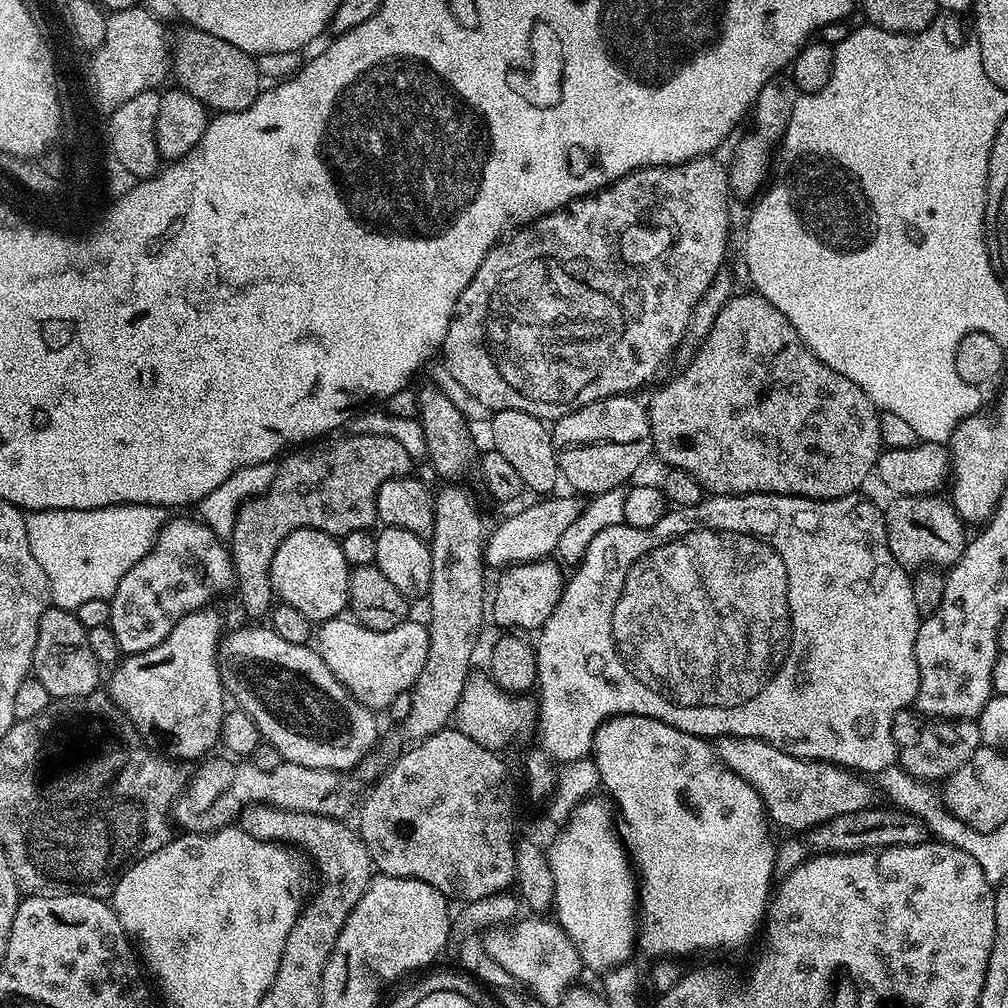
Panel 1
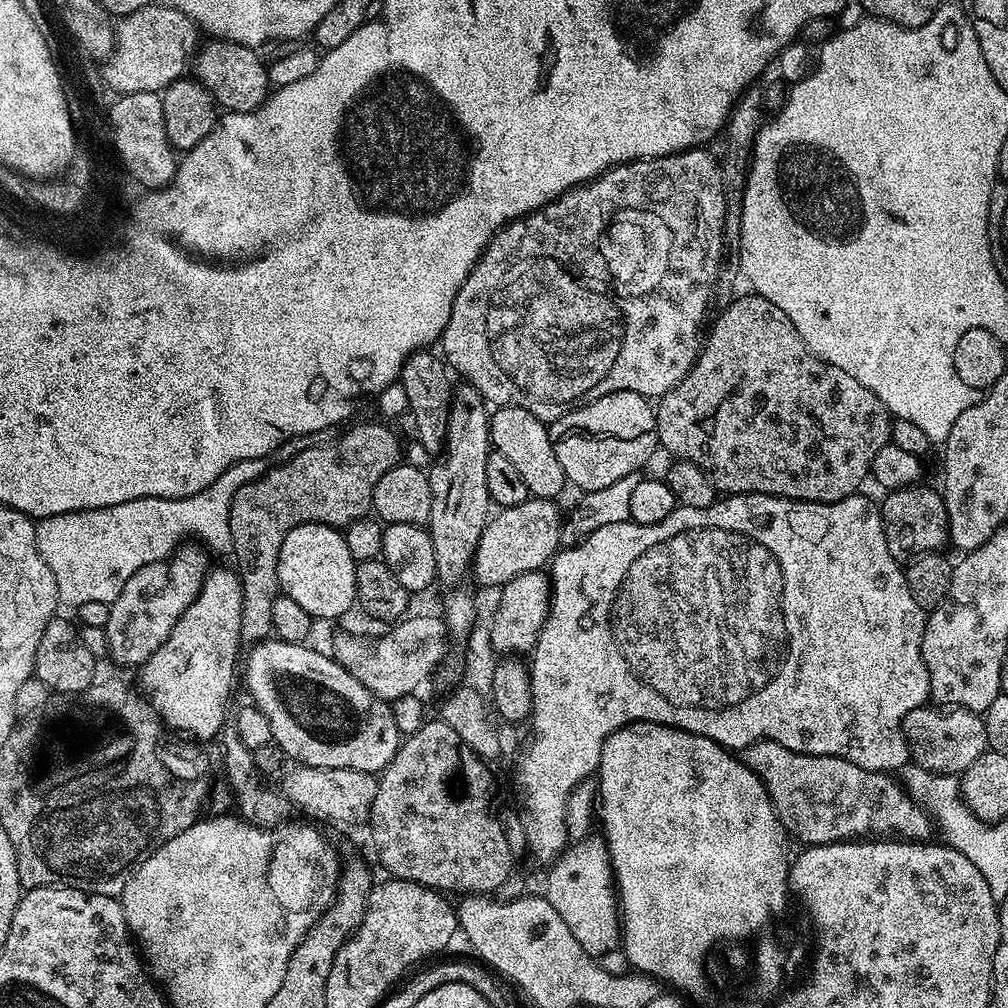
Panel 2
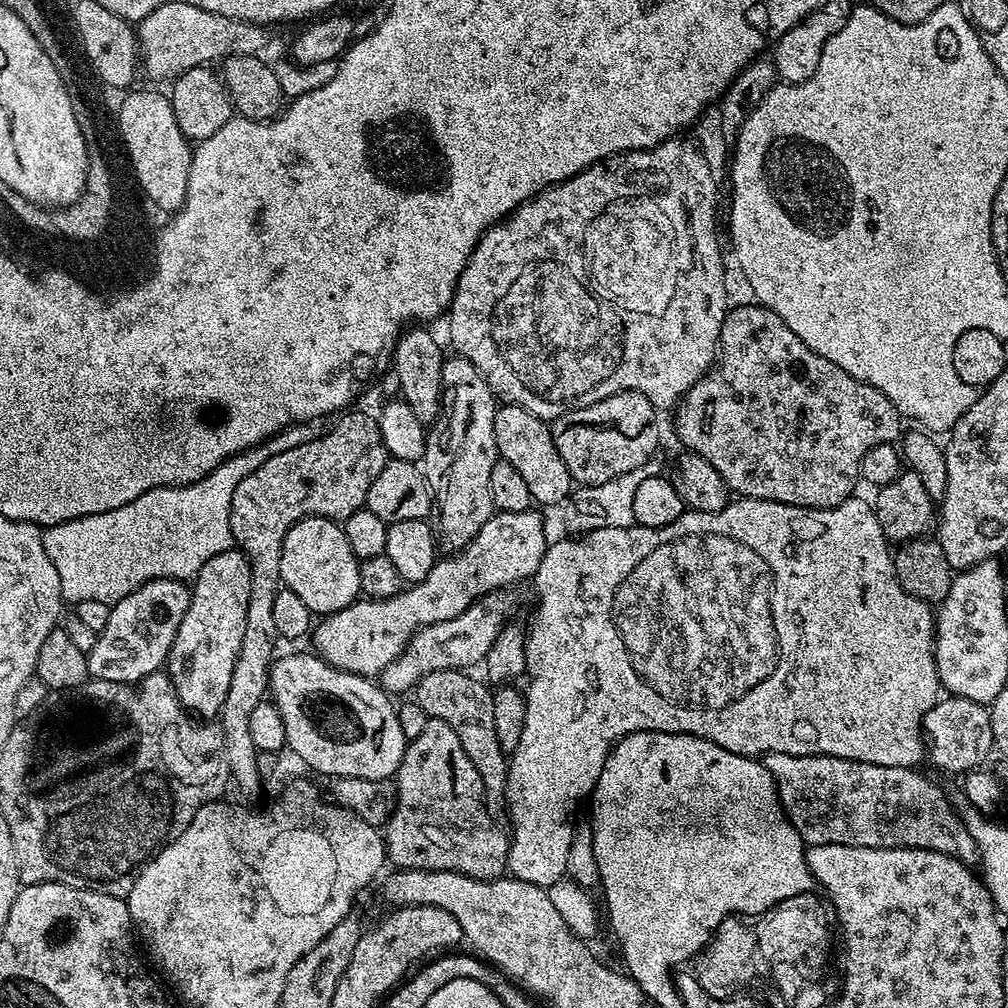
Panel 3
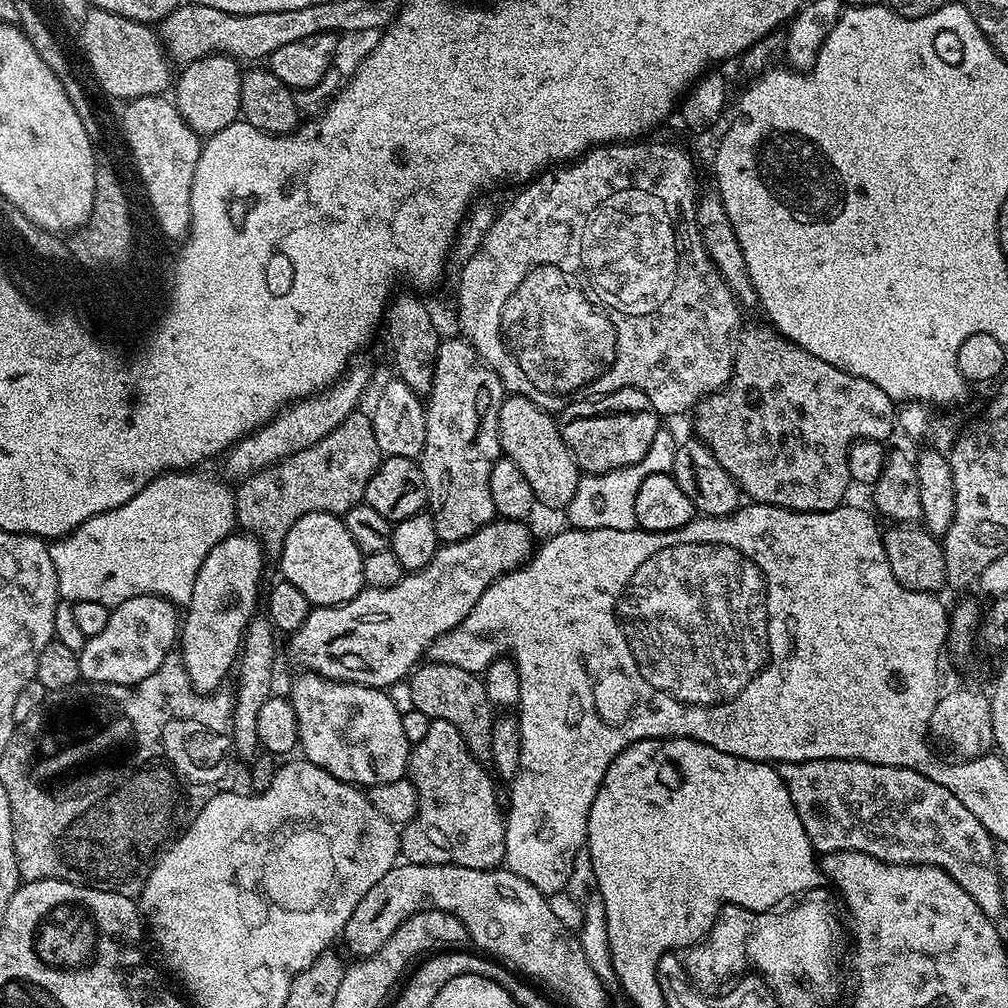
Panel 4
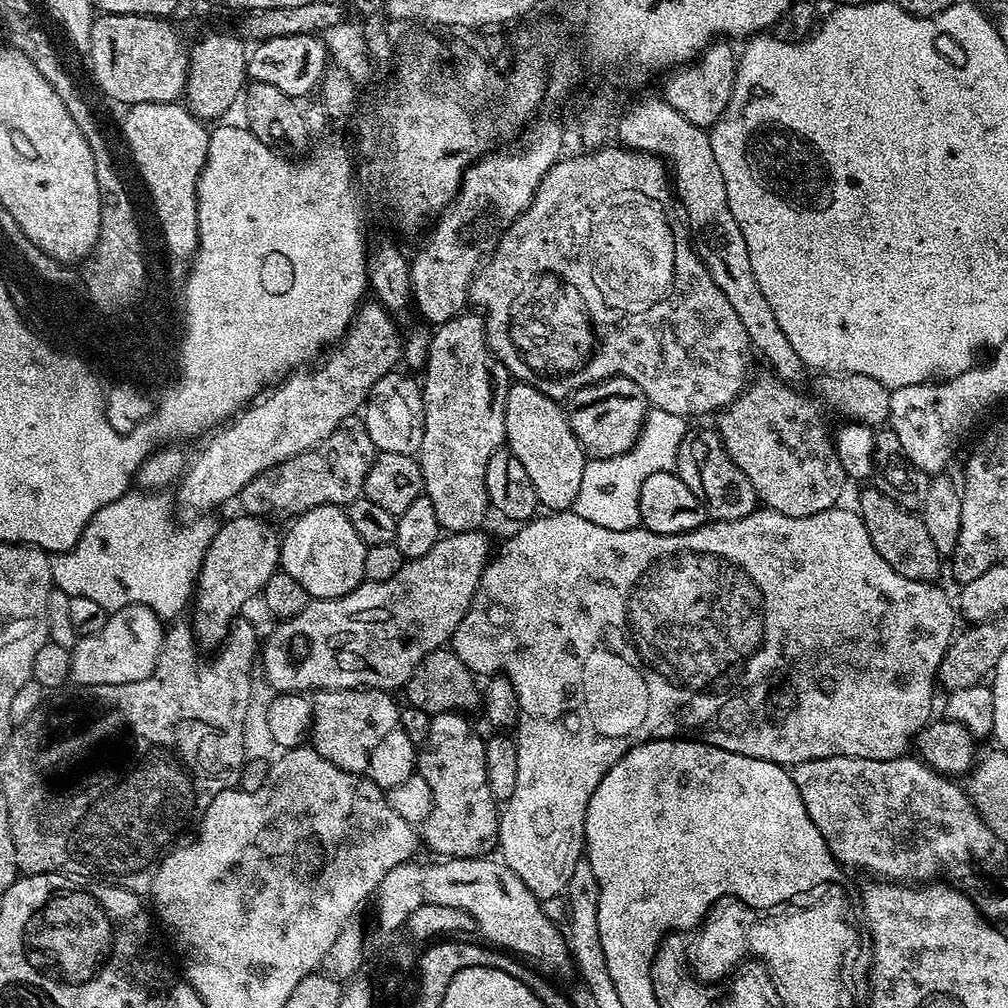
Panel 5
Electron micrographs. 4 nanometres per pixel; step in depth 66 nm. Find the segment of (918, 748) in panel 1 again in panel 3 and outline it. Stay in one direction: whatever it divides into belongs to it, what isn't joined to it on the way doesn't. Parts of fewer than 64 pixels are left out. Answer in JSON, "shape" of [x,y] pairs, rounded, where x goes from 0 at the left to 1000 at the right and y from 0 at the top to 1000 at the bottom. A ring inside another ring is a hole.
{"shape":[[[938,689],[917,709],[915,729],[920,753],[937,766],[967,766],[986,746],[984,708],[979,698],[962,696],[962,692]]]}

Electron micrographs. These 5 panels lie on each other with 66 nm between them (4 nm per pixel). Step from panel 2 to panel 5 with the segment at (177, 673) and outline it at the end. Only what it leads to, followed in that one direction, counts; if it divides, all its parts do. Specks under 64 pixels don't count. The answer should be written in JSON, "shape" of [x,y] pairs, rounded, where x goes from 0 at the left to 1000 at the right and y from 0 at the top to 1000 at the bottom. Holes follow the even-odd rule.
{"shape":[[[237,510],[231,516],[219,519],[214,525],[212,534],[202,551],[202,557],[198,563],[198,570],[194,572],[194,582],[192,584],[192,603],[194,608],[188,614],[188,622],[197,638],[202,639],[209,645],[217,644],[224,632],[226,625],[230,622],[234,611],[250,594],[257,592],[262,586],[264,577],[278,563],[278,537],[279,529],[274,529],[275,521],[257,512]]]}

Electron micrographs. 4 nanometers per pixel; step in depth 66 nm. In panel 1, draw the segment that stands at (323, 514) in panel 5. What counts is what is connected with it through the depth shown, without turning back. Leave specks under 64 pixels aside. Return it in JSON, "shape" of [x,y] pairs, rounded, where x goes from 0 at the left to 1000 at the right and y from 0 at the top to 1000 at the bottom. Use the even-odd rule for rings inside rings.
{"shape":[[[301,524],[292,526],[280,542],[272,550],[270,559],[270,586],[281,598],[293,601],[304,609],[312,617],[320,617],[322,615],[331,615],[338,610],[337,606],[345,603],[345,569],[346,562],[343,554],[339,554],[339,546],[334,533],[325,532],[313,524]]]}

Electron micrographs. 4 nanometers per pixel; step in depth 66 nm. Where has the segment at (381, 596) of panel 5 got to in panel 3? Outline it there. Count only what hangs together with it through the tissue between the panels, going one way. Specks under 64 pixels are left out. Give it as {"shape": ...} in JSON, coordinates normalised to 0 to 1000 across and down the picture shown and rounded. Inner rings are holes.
{"shape":[[[532,506],[523,508],[492,508],[470,530],[463,542],[451,550],[434,555],[429,567],[423,569],[416,578],[418,584],[425,583],[437,571],[433,579],[433,591],[444,595],[429,612],[417,611],[417,595],[413,592],[414,584],[402,582],[391,593],[382,595],[354,594],[353,598],[339,605],[322,610],[321,615],[313,620],[308,635],[313,638],[313,650],[327,661],[340,667],[350,667],[366,673],[376,672],[377,668],[399,649],[405,640],[405,634],[414,630],[417,624],[428,619],[442,617],[454,613],[462,604],[493,585],[507,584],[507,579],[515,575],[531,572],[534,562],[542,550],[546,533],[540,529],[540,516]],[[441,555],[441,556],[440,556]],[[452,579],[456,584],[452,587]]]}

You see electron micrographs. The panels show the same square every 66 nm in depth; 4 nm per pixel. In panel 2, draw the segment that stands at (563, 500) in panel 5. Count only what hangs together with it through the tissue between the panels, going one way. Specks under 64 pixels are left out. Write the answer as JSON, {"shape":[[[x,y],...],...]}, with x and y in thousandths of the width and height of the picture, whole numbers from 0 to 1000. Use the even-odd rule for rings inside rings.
{"shape":[[[492,405],[484,419],[484,435],[490,447],[501,452],[514,465],[514,471],[531,495],[552,496],[555,488],[562,484],[560,467],[550,451],[541,418],[517,405]]]}

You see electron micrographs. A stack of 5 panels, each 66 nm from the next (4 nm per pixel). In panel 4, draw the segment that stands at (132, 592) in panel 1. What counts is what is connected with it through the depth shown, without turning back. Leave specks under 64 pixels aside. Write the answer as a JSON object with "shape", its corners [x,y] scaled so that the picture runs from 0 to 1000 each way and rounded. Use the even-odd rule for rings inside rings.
{"shape":[[[134,591],[115,600],[107,608],[105,622],[97,629],[86,632],[83,644],[78,647],[79,669],[88,679],[126,679],[134,681],[141,678],[172,646],[177,635],[177,603],[162,591]]]}

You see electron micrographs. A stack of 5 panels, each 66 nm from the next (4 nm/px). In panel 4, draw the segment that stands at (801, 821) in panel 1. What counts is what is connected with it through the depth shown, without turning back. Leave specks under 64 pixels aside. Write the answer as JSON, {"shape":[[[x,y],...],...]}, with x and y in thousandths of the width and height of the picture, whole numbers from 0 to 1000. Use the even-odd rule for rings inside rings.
{"shape":[[[797,754],[774,758],[772,765],[780,784],[784,784],[784,796],[796,812],[796,823],[804,831],[811,846],[854,845],[871,851],[877,857],[922,857],[938,863],[946,871],[982,912],[991,914],[997,908],[995,899],[995,879],[992,874],[992,857],[989,853],[990,837],[931,776],[919,772],[914,766],[891,760],[875,760],[854,754]]]}

